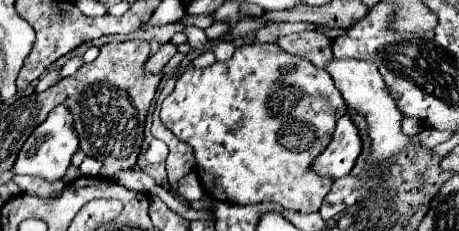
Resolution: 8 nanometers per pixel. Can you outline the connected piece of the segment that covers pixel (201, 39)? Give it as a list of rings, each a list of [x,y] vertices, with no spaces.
[[[185,25],[185,27],[183,27],[183,33],[187,35],[187,39],[189,39],[189,43],[191,43],[193,49],[199,49],[199,47],[203,47],[203,45],[207,43],[205,31],[199,29],[199,27],[189,27],[189,25]]]

